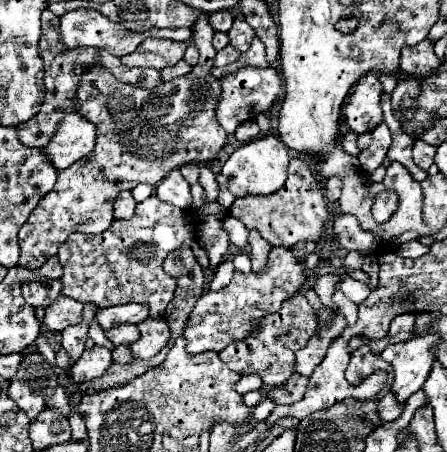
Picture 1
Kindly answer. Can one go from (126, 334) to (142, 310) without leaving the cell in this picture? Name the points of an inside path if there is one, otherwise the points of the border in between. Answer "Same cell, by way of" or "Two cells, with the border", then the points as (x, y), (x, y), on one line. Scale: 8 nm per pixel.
Two cells, with the border (105, 330), (123, 324), (136, 325)

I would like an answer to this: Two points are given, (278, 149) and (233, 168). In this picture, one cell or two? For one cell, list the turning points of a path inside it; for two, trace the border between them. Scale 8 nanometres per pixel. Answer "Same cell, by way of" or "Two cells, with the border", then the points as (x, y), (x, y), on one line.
Same cell, by way of (253, 157)

